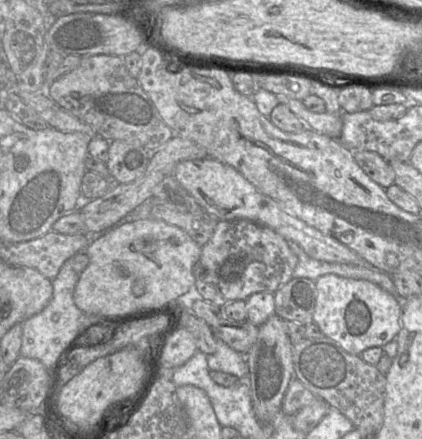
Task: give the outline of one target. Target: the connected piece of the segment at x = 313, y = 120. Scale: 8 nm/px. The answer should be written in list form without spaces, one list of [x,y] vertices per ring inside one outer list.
[[[283,94],[276,96],[279,103],[286,105],[309,129],[333,139],[340,139],[343,128],[342,113],[333,114],[326,111],[314,113],[303,105],[302,100],[293,99]]]

